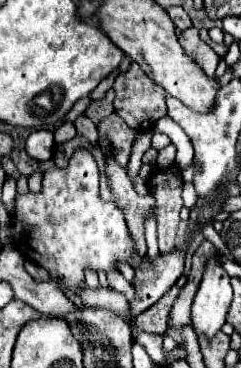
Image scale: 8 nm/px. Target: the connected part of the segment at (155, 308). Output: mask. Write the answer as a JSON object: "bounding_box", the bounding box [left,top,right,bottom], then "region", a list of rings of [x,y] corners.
{"bounding_box":[132,285,180,341],"region":[[[174,285],[172,291],[168,291],[168,295],[164,295],[158,303],[154,303],[150,309],[146,309],[144,313],[140,313],[136,317],[136,325],[132,329],[132,339],[136,341],[136,335],[140,331],[148,331],[148,333],[156,333],[162,335],[166,331],[166,323],[168,323],[168,313],[172,309],[172,303],[176,301],[180,289]]]}

